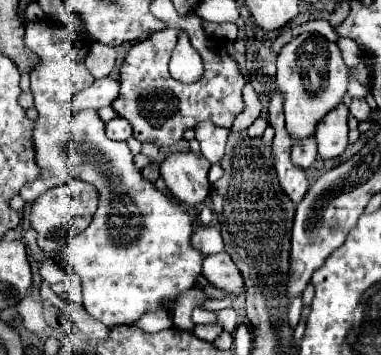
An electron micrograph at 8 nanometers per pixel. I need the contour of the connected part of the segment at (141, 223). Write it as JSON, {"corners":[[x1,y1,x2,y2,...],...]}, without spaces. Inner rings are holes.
{"corners":[[47,21,27,23,25,27,25,45,41,59,41,65,31,71,31,93,39,113,33,133,35,157,43,173,37,183,25,185,19,195,33,203,43,191,67,183,71,177,97,187,101,205,95,219,57,253,57,260,71,265,81,277,83,307,89,315,107,327,129,325,165,303,173,305,183,291,193,289,205,255,191,245,189,213,143,179,141,171,133,167,127,143,111,141,105,135,105,123,97,111,77,112,69,107,73,96,95,81,85,67,89,41,71,27]]}

